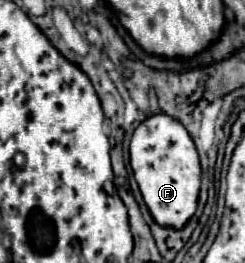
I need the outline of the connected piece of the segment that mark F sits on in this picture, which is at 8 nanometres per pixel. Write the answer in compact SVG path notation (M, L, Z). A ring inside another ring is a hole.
M164 113L140 123L130 141L130 167L154 221L158 221L158 225L182 229L196 213L202 181L198 153L184 125Z

